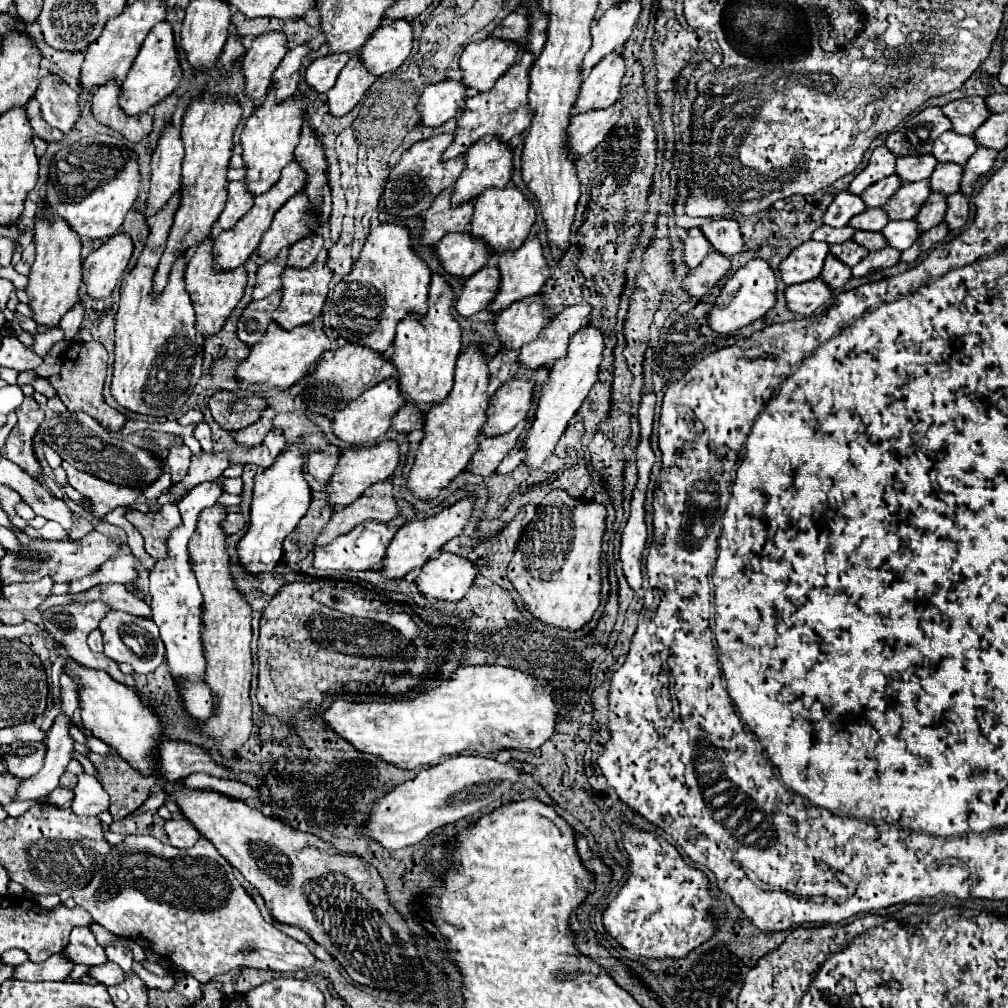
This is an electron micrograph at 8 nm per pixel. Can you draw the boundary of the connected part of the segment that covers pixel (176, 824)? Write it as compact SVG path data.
M170 818L170 820L166 820L164 830L166 830L168 838L170 838L170 844L176 846L176 848L190 848L200 838L198 830L186 818Z

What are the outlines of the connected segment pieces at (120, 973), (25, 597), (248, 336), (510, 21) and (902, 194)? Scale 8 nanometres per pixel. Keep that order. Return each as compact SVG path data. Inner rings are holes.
M106 962L102 966L90 968L88 976L92 976L94 980L98 980L98 982L102 982L106 986L116 986L116 984L120 984L124 980L124 970L114 962Z
M44 576L38 582L2 586L2 594L12 604L12 608L16 608L20 612L28 612L28 610L36 610L46 600L46 596L52 592L54 584L56 582L50 576Z
M282 292L270 294L264 300L252 300L240 320L238 320L238 338L252 346L252 340L260 340L264 336L264 324L272 322L272 312L280 306L280 296Z
M518 10L518 12L512 12L510 16L506 16L506 18L500 22L500 26L494 28L492 36L504 38L504 40L514 40L514 42L524 40L524 38L528 36L528 24L530 24L528 12Z
M920 180L916 184L902 184L892 196L892 200L884 204L884 210L888 212L890 220L910 220L922 208L930 192L932 190L928 188L928 180Z

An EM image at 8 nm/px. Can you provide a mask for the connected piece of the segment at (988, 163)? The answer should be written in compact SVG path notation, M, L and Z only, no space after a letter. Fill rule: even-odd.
M978 148L978 150L970 156L970 160L964 164L964 176L962 176L962 186L960 186L960 190L962 190L968 198L972 198L972 196L976 194L978 182L984 178L984 174L990 172L990 168L992 168L994 162L996 162L996 156L998 156L998 152L992 152L992 150L988 150L988 148Z

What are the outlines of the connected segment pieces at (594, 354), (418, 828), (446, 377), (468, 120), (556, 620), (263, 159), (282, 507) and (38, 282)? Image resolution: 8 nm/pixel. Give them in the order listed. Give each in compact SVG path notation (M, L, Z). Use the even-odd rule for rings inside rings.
M588 324L572 336L568 354L550 368L550 378L542 386L542 396L540 396L540 402L536 408L534 424L524 440L524 446L526 446L524 462L528 464L528 468L540 468L540 464L552 454L552 450L554 450L556 442L560 440L562 432L566 430L568 422L574 418L574 414L586 400L588 392L592 390L592 384L596 384L600 360L604 360L604 332L600 332L598 328Z
M452 756L436 766L424 768L414 780L396 786L390 794L376 800L370 822L364 832L368 838L378 840L384 848L398 850L422 842L432 830L446 824L470 818L484 808L498 804L498 798L512 792L524 774L524 762L498 762L486 756Z
M434 272L428 292L428 312L424 316L406 316L396 328L392 360L398 368L400 390L408 404L418 406L422 412L426 412L430 404L444 400L454 384L454 364L462 348L462 328L452 316L454 296L446 274Z
M524 52L522 56L518 56L514 66L496 80L496 84L488 92L478 92L476 96L466 100L464 112L458 120L456 138L446 148L444 160L462 156L476 140L480 140L486 134L494 134L500 140L510 140L512 136L516 136L528 128L528 124L532 122L532 110L528 108L528 70L530 70L532 62L534 62L534 54Z
M554 488L540 502L536 516L522 530L508 564L512 586L538 620L558 628L578 630L596 612L602 592L600 566L606 516L606 508L600 502L574 498L564 488Z
M268 92L262 106L258 106L246 120L240 144L248 168L244 182L252 194L264 194L280 180L282 168L292 160L292 152L296 148L296 140L300 138L300 128L308 112L308 106L310 106L308 96L298 96L298 98L292 96L284 102L278 102L276 92Z
M300 440L286 452L282 452L268 468L262 468L256 474L254 498L250 504L250 526L238 542L238 558L248 572L272 572L284 554L284 538L298 526L300 518L306 514L308 504L312 502L310 484L306 482L302 472L306 456L306 446Z
M48 204L38 206L38 218L34 224L36 260L30 268L26 294L30 298L30 308L34 310L32 320L52 328L58 326L62 314L66 314L78 300L78 288L82 282L82 240L72 228L68 228L68 224L64 224L64 220L44 220L44 212L48 212Z

